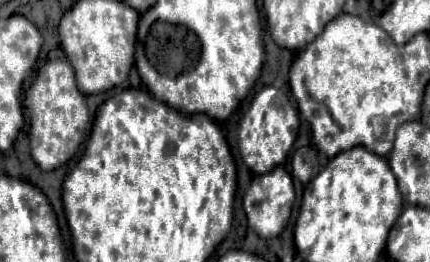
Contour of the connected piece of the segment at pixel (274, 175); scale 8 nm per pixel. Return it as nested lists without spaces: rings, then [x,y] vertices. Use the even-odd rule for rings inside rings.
[[[276,167],[268,175],[256,175],[252,179],[252,185],[248,189],[248,195],[244,195],[244,211],[248,217],[248,225],[260,235],[260,237],[278,237],[282,229],[286,227],[292,206],[294,204],[294,185],[292,177],[282,169]]]

